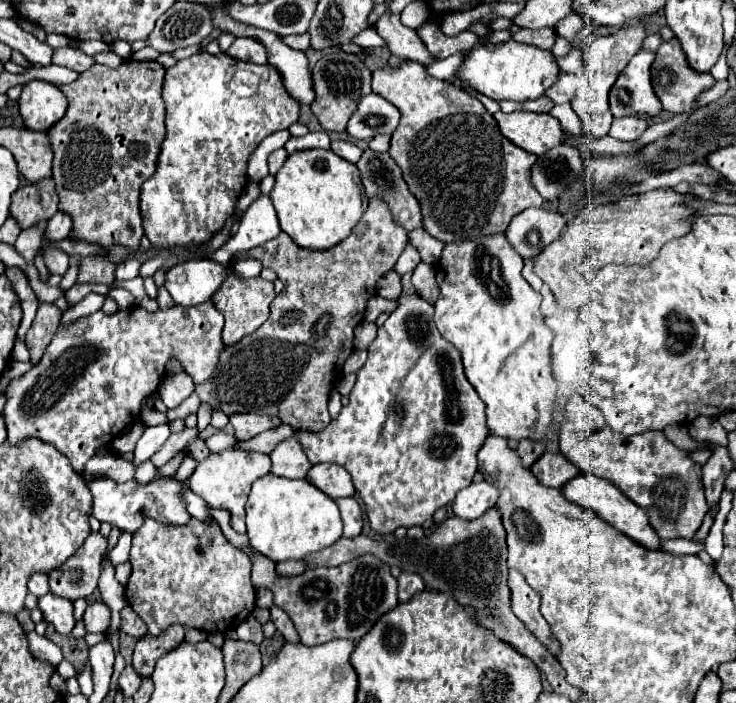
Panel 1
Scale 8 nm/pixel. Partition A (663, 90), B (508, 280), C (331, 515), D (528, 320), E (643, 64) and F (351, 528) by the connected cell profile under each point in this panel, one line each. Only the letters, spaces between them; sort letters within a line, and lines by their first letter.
A
B D
C
E
F

